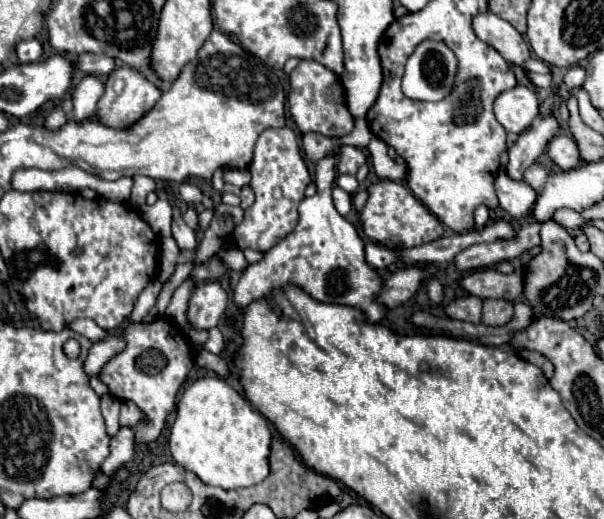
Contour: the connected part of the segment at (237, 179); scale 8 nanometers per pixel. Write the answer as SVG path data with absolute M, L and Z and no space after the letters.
M228 167L224 171L224 183L232 183L232 185L238 185L238 187L244 187L244 185L250 183L250 173L246 169Z

